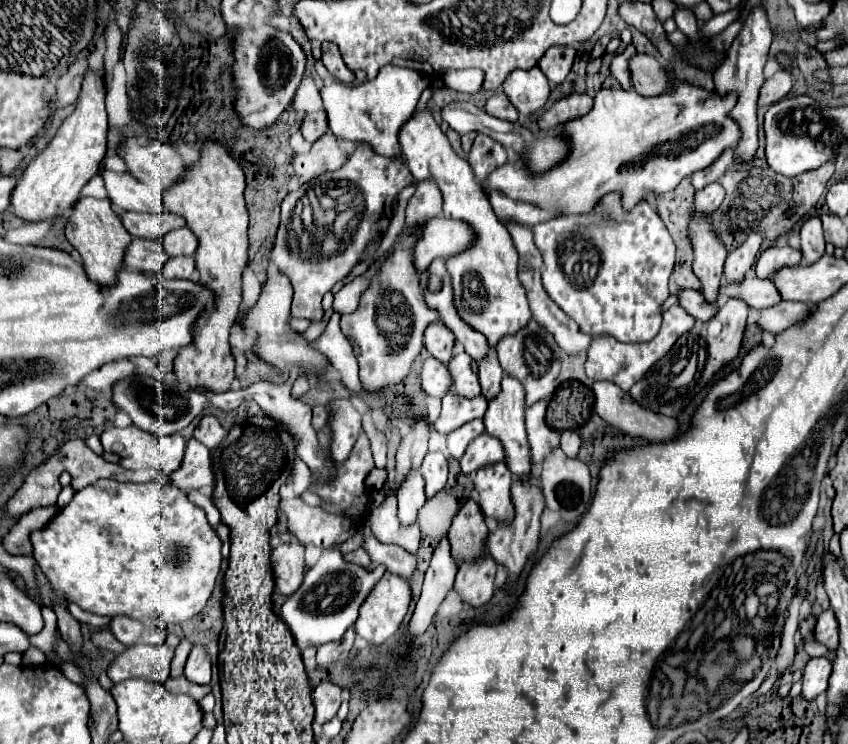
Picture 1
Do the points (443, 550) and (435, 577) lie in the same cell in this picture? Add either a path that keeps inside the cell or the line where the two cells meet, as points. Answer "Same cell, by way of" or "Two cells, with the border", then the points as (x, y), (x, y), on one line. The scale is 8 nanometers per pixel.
Same cell, by way of (443, 565)

